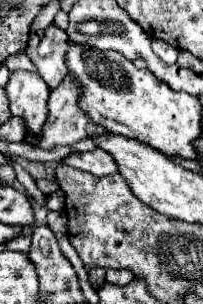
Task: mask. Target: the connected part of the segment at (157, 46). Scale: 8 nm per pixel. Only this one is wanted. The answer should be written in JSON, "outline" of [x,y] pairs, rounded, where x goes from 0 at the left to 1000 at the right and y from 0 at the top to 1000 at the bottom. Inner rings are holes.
{"outline":[[[754,132],[754,164],[813,211],[862,211],[872,171],[882,171],[862,151],[842,151],[842,145],[803,138],[803,132]]]}

